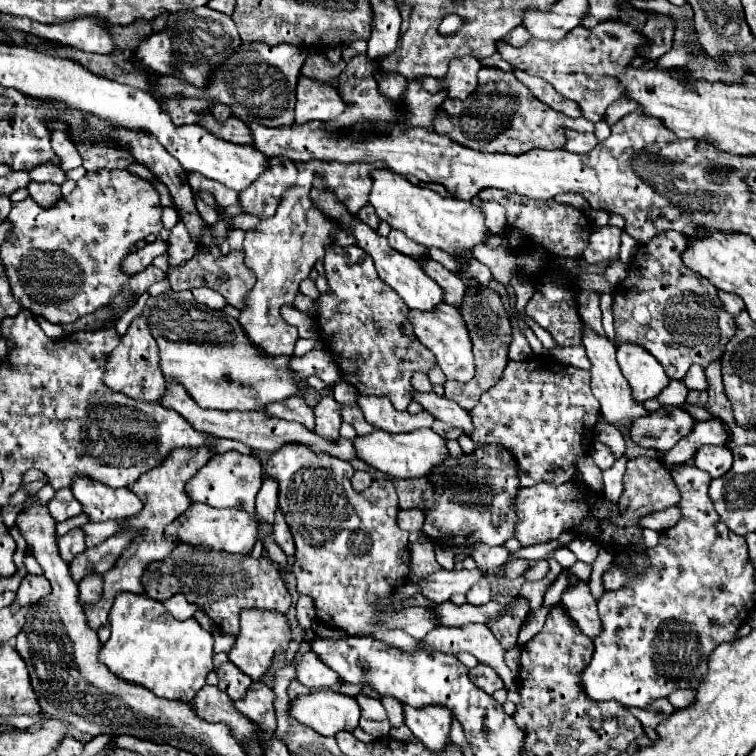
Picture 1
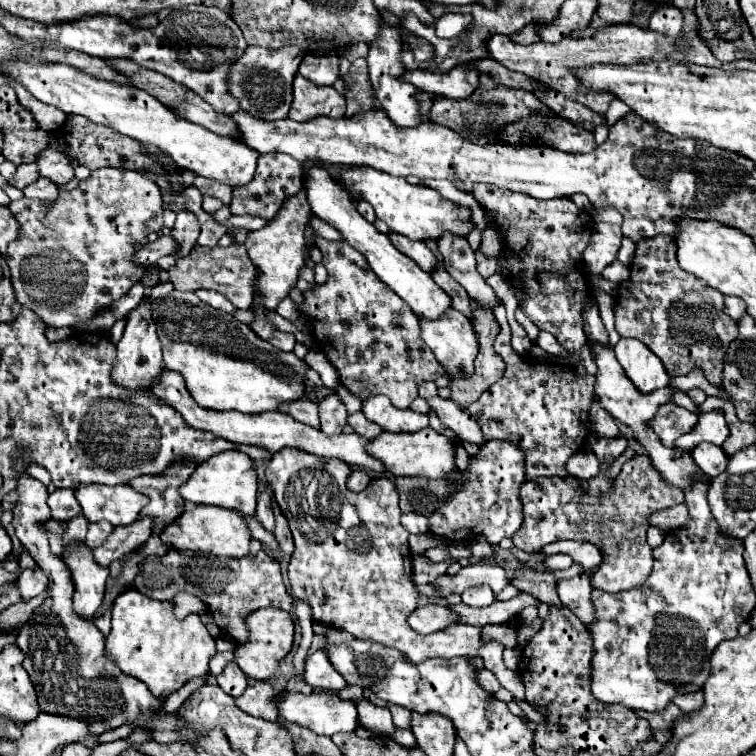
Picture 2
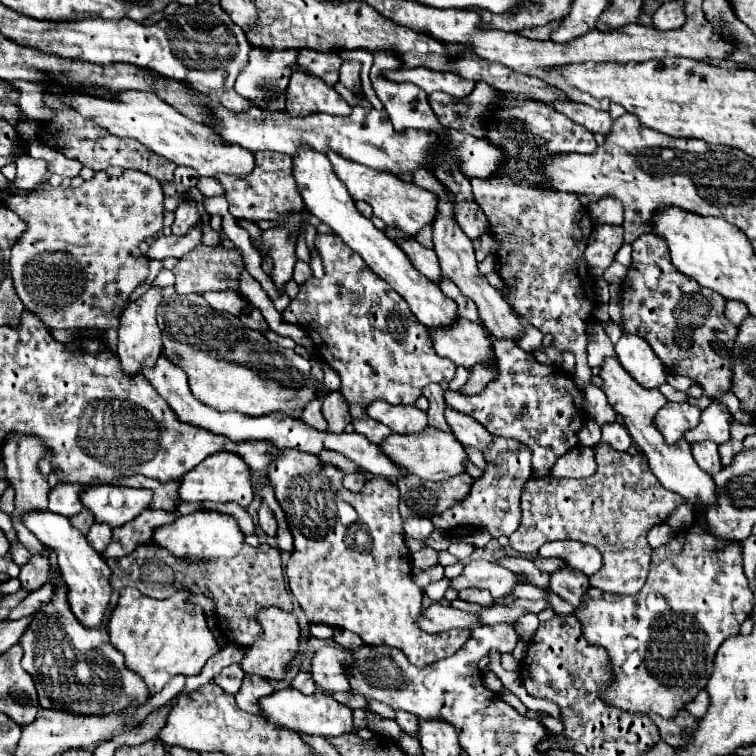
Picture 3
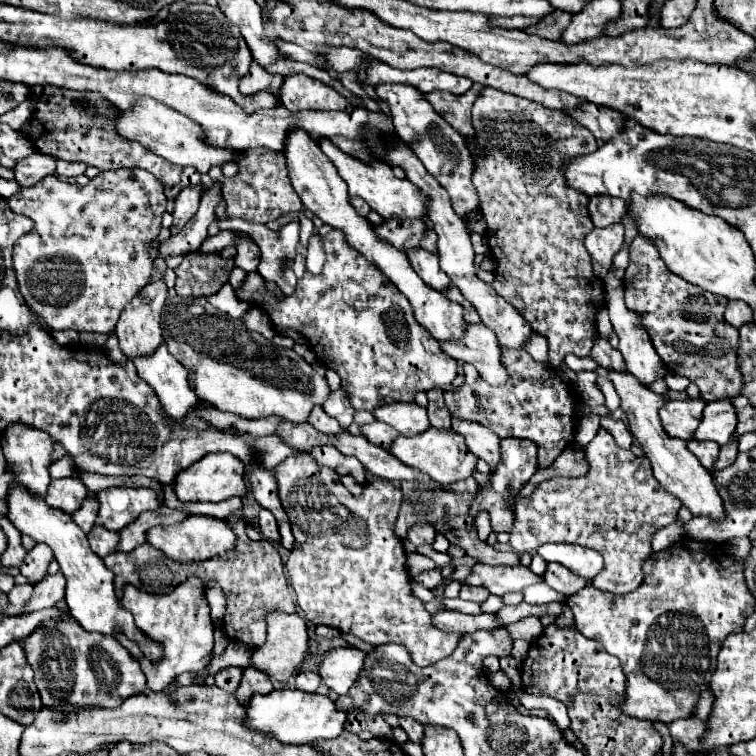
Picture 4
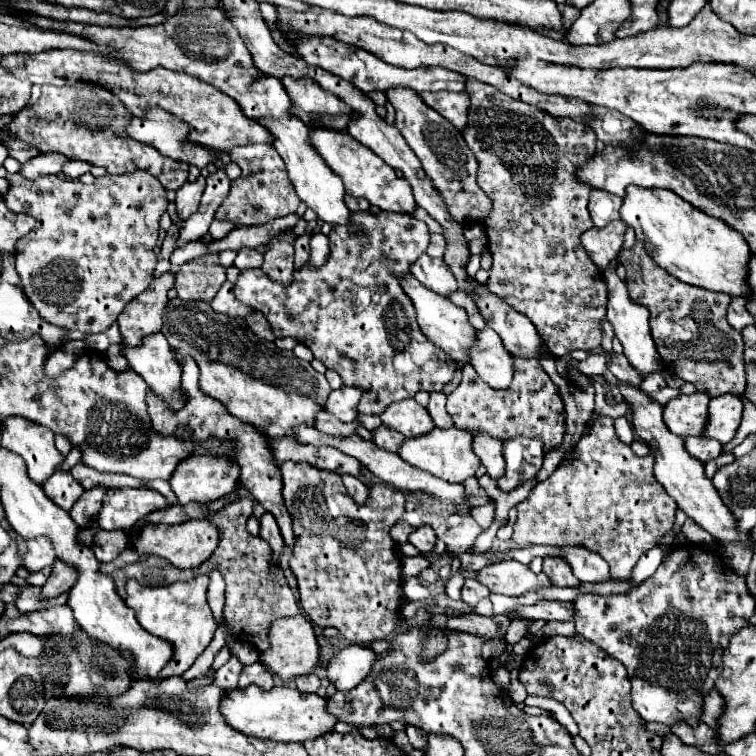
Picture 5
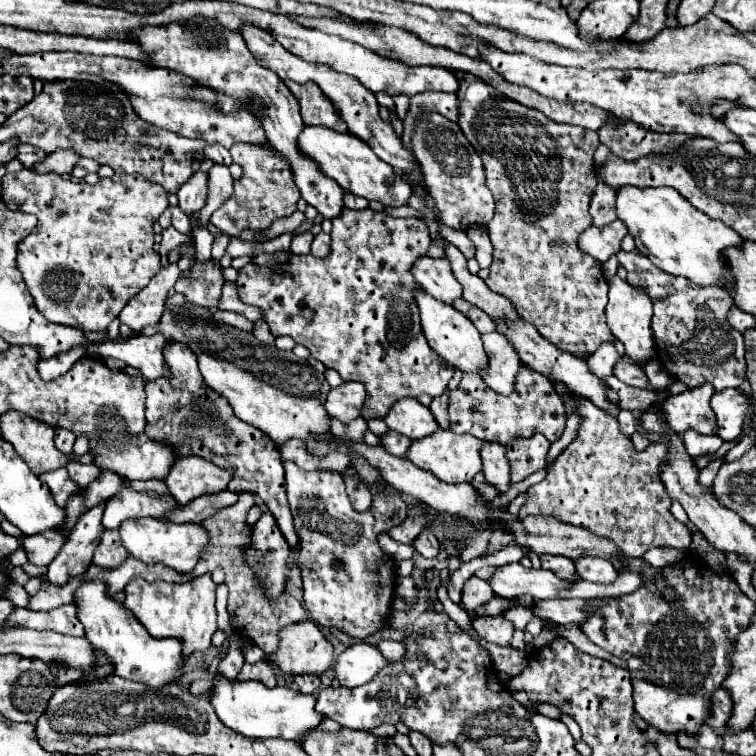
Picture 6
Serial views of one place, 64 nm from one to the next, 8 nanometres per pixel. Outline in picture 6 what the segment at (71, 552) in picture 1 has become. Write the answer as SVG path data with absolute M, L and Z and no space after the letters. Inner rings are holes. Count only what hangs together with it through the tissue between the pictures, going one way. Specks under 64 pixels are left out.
M102 470L102 476L94 480L86 490L84 490L84 512L92 508L94 504L100 504L114 496L120 488L124 486L122 478L110 470Z

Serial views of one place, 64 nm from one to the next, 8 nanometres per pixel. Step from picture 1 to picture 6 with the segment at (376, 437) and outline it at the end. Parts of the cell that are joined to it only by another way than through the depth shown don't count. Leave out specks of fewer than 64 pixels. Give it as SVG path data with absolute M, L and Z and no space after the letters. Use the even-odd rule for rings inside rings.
M438 430L430 436L424 436L422 440L414 440L408 448L406 458L418 468L432 472L436 478L448 484L458 484L458 482L470 482L482 470L480 446L482 446L482 440L476 436L456 434L452 430Z

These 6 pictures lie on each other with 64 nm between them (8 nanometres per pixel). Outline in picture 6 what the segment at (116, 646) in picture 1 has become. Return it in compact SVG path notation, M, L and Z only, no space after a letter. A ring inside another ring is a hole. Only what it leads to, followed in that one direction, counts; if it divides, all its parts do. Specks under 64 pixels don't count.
M202 574L186 584L168 584L168 582L144 582L134 578L124 588L126 600L124 606L134 612L140 624L154 636L154 638L182 638L182 656L184 660L198 652L208 650L212 634L218 630L216 626L216 608L214 608L214 594L216 584L212 582L210 574Z

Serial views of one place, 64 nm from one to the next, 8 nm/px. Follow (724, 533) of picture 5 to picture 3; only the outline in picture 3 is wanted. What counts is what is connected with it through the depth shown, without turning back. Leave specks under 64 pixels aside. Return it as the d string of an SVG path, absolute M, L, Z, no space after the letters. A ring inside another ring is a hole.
M606 358L600 366L600 374L598 374L604 382L602 382L602 390L608 398L608 404L614 408L616 414L622 416L632 440L636 442L636 446L646 454L648 462L650 462L650 470L654 472L654 476L660 480L660 484L680 496L684 496L684 500L688 504L696 504L696 498L702 500L706 506L710 502L716 500L714 496L714 480L710 474L702 472L702 468L698 468L688 442L680 440L678 444L666 444L664 438L660 436L660 432L654 428L654 416L658 412L658 408L662 408L668 400L664 398L664 394L660 390L646 390L642 388L624 368L622 364L618 364L616 358Z

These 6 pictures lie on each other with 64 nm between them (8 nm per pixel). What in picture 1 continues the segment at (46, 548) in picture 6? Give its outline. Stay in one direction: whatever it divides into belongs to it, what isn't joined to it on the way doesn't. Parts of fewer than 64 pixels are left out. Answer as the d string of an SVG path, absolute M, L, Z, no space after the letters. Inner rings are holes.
M26 574L16 592L14 606L10 606L10 608L22 608L22 606L36 604L38 600L42 600L42 596L48 596L48 594L50 594L50 582L46 580L46 576Z

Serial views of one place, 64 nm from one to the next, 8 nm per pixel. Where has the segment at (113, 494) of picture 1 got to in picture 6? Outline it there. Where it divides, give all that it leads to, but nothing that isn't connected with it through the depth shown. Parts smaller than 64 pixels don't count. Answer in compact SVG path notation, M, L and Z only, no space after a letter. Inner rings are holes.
M130 486L122 488L118 496L112 496L106 502L104 516L102 516L102 526L106 530L118 530L122 522L128 518L162 518L166 512L174 510L178 504L174 504L174 498L170 494L160 496L160 494L148 494L148 492L138 492L132 490Z

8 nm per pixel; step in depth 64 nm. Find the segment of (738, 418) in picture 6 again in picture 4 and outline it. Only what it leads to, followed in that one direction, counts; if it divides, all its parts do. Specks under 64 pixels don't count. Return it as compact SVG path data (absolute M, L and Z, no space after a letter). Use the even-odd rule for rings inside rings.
M714 400L706 404L702 424L694 432L694 440L712 440L716 444L728 444L736 430L736 410L730 400Z

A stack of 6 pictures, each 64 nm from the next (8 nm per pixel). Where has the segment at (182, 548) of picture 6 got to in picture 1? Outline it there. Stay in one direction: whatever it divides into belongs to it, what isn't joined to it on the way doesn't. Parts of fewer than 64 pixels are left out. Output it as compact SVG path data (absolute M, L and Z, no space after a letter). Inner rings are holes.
M190 504L190 508L178 516L178 520L174 520L172 524L168 524L164 528L166 536L178 536L178 540L188 542L188 544L206 544L214 550L224 550L230 554L250 554L256 540L258 540L258 532L260 532L260 524L262 520L258 516L250 516L248 512L242 510L218 510L218 508L210 508L208 504Z

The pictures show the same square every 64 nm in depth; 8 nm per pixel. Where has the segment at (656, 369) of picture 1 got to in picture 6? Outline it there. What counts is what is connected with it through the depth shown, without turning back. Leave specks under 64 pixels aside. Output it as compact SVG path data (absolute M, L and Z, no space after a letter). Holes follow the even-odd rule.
M612 276L608 280L610 292L608 292L608 306L606 306L606 318L608 318L608 328L612 334L624 344L626 354L640 364L646 364L654 360L654 340L652 340L652 330L650 330L650 320L652 320L652 302L646 292L640 288L634 288L626 284L626 280L620 280L618 276Z

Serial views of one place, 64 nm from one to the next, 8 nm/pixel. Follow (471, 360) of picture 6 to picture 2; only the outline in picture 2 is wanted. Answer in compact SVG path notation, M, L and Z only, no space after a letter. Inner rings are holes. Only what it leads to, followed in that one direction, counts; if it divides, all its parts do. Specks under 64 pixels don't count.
M316 162L316 166L312 166L306 174L306 190L308 190L308 202L312 206L312 212L326 224L334 226L350 246L354 246L358 252L362 252L366 256L368 264L372 266L372 270L376 272L376 276L386 286L390 286L412 308L412 312L416 316L426 318L426 320L440 318L446 312L446 308L450 308L450 296L446 296L446 292L432 280L432 276L428 272L424 272L422 268L418 268L418 264L414 264L414 260L410 260L406 254L398 252L390 244L388 234L378 232L374 228L374 224L362 220L356 206L348 198L348 194L330 178L330 174L324 168L318 168L318 166L320 166L320 162Z

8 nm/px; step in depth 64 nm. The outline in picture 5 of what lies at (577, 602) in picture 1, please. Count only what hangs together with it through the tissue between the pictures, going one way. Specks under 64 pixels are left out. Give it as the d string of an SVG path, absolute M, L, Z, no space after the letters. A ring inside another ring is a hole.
M544 558L544 570L546 576L550 576L550 582L554 586L580 586L582 582L570 572L570 566L562 558Z

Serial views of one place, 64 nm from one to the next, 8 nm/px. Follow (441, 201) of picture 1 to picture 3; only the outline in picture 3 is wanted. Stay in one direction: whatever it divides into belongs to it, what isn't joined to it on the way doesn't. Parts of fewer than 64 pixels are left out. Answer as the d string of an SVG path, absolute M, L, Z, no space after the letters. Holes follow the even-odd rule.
M328 152L328 158L332 162L334 172L346 184L350 196L354 200L368 202L374 210L374 216L382 218L386 222L386 226L396 224L396 228L402 230L404 234L416 236L424 226L434 224L436 212L438 212L438 196L434 196L434 192L428 192L412 182L404 182L390 172L378 172L378 170L370 170L362 164L354 164L354 162L350 162L334 152Z

